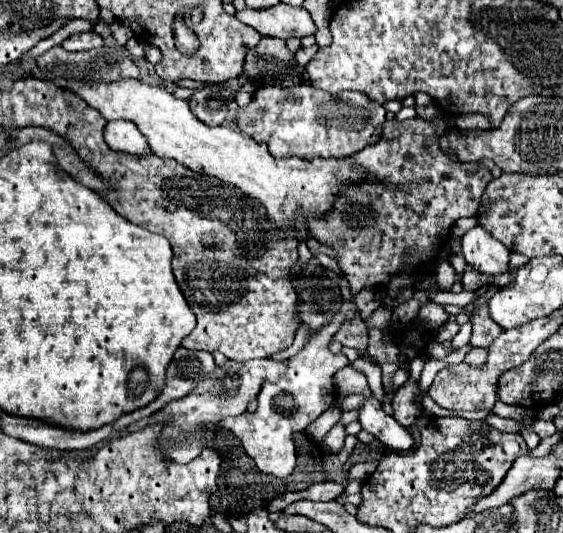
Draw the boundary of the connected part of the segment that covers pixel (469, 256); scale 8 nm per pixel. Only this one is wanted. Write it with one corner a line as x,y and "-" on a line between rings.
480,224
462,236
462,254
466,264
484,274
500,274
508,268
510,250
498,240
494,240

